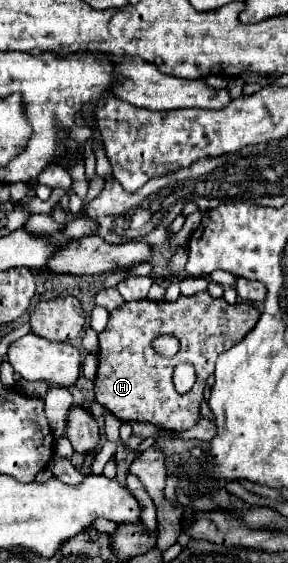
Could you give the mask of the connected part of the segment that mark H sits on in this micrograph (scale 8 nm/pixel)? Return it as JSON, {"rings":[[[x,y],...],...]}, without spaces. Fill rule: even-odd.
{"rings":[[[208,293],[192,297],[178,297],[178,301],[130,301],[110,313],[106,329],[100,337],[100,367],[94,381],[96,401],[116,415],[120,421],[144,421],[168,431],[186,431],[196,425],[200,417],[200,403],[204,399],[206,379],[214,373],[216,357],[236,343],[258,323],[260,313],[246,303],[228,305],[224,299],[212,299]],[[160,335],[174,335],[180,339],[180,351],[172,359],[164,359],[152,349],[152,339]],[[188,361],[196,367],[194,387],[180,395],[172,383],[172,369],[176,363]]]}

